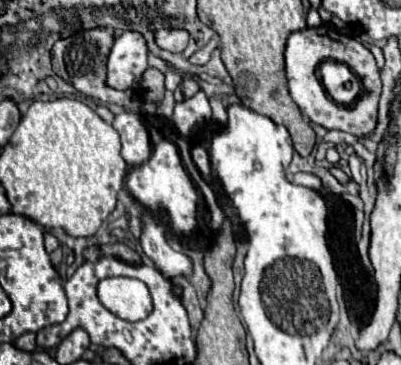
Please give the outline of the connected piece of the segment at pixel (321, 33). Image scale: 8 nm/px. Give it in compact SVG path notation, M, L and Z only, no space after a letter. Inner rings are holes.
M324 23L320 27L306 27L302 31L296 31L288 37L286 43L286 77L288 77L288 89L290 95L294 99L294 103L300 107L300 111L314 123L326 127L326 129L340 129L340 131L348 131L352 135L356 135L358 139L368 137L374 133L376 129L376 115L378 115L378 97L382 93L382 83L380 83L380 73L376 67L376 59L374 55L356 39L336 31L332 25ZM326 59L334 59L340 63L346 63L354 73L358 73L358 77L362 79L368 95L364 95L362 99L358 99L358 105L354 107L344 107L334 103L334 99L328 99L326 89L320 85L320 81L316 79L316 67L326 61Z

